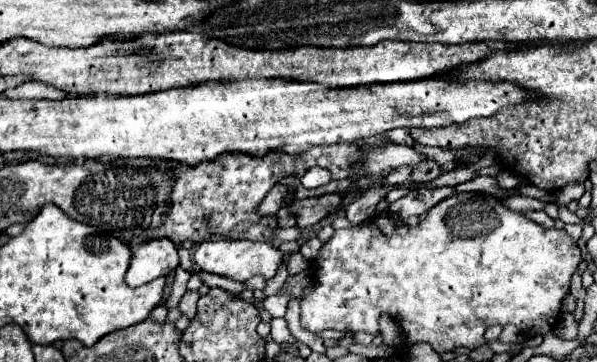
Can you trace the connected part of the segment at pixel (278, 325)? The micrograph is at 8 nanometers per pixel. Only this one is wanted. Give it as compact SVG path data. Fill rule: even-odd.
M283 317L272 318L270 325L270 335L273 341L278 343L287 342L293 346L297 346L297 340L291 335L291 332L287 327L287 322Z

